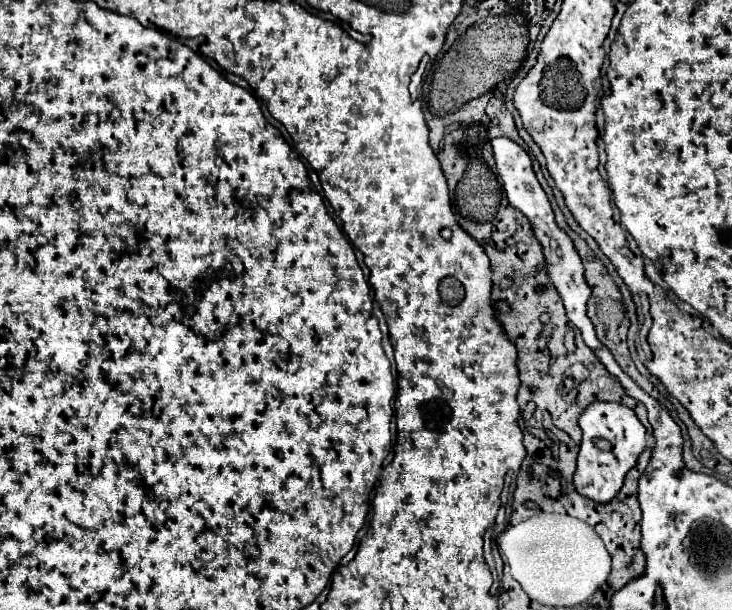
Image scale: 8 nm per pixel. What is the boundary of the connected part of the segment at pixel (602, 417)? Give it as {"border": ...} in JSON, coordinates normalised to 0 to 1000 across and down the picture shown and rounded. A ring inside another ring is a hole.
{"border":[[[839,659],[806,662],[795,675],[790,695],[795,702],[795,728],[790,741],[790,767],[784,774],[784,800],[790,810],[811,823],[820,823],[820,826],[836,823],[852,793],[855,774],[866,767],[872,748],[883,734],[883,702],[874,695],[863,669],[852,662],[839,662]],[[809,718],[828,718],[836,728],[836,738],[820,741],[809,728]]]}

